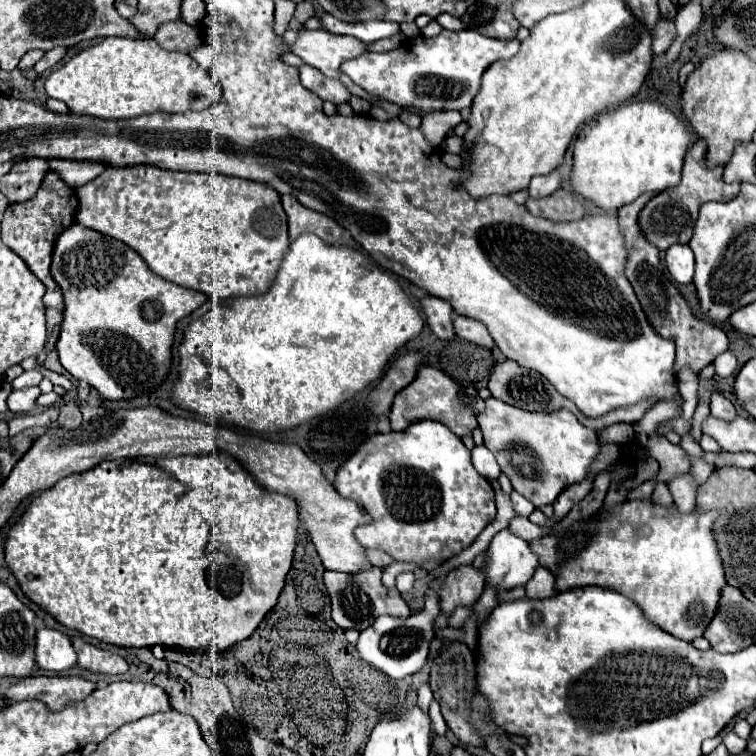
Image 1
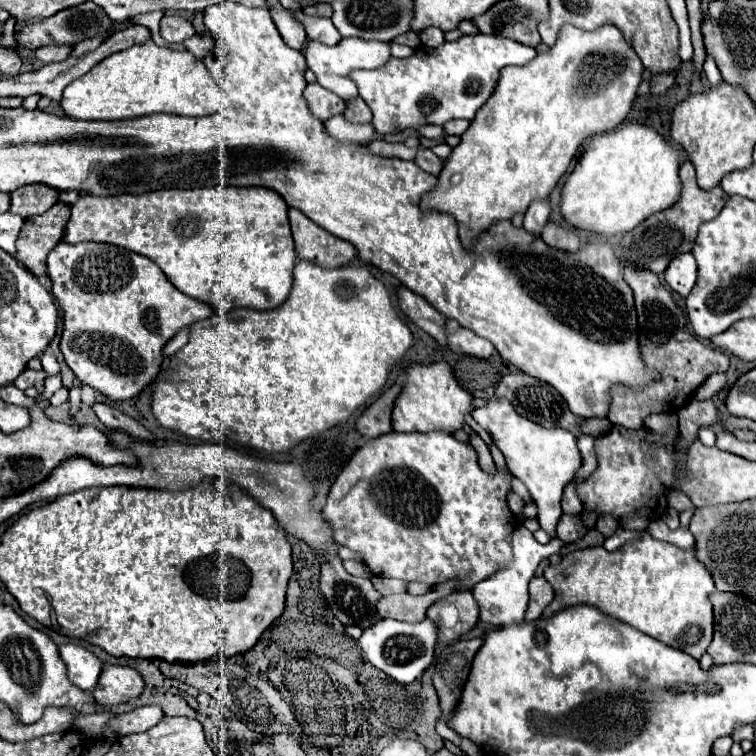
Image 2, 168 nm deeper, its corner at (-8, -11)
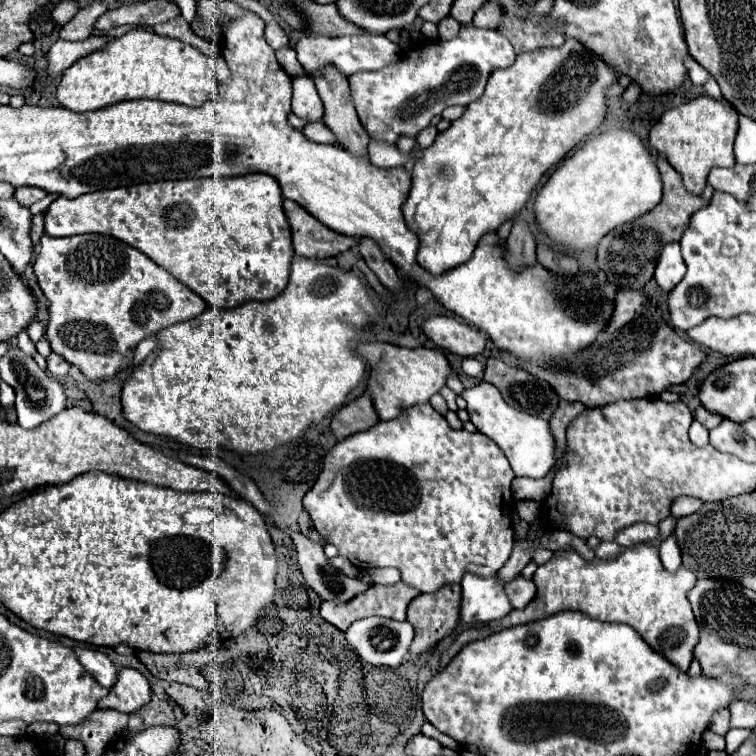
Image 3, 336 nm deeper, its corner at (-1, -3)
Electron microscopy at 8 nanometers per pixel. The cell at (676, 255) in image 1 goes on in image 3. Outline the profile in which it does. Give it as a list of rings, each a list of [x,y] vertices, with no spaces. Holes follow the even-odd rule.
[[[672,242],[672,244],[666,244],[660,258],[658,258],[658,264],[656,264],[656,282],[662,290],[670,292],[686,274],[686,264],[682,260],[682,254],[680,254],[680,244]]]

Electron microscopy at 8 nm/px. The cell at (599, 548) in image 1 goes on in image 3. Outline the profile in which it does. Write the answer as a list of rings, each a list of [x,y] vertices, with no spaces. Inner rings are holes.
[[[636,544],[624,550],[618,558],[594,562],[586,562],[574,550],[560,552],[550,562],[538,566],[532,582],[538,588],[532,602],[522,610],[512,610],[506,616],[506,626],[502,626],[502,620],[494,622],[492,626],[480,626],[480,638],[486,638],[508,626],[520,626],[536,622],[540,618],[548,618],[562,610],[578,610],[592,620],[622,622],[632,626],[654,652],[660,652],[682,672],[688,670],[692,662],[692,648],[698,642],[698,624],[694,620],[686,594],[696,584],[696,576],[692,576],[692,572],[688,572],[686,568],[680,568],[680,572],[676,574],[664,572],[658,550],[654,546]]]

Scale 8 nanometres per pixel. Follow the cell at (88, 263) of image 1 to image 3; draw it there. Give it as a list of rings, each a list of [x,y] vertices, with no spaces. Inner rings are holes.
[[[44,234],[40,238],[34,274],[40,290],[50,302],[46,338],[52,350],[60,354],[68,364],[78,366],[80,372],[90,380],[114,376],[118,370],[130,366],[132,352],[140,340],[156,334],[170,324],[192,320],[208,306],[200,296],[188,290],[146,254],[140,254],[136,248],[104,234],[80,234],[70,238],[52,238]]]

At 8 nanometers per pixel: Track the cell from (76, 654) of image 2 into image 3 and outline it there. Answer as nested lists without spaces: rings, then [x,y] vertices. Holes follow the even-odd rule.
[[[76,648],[74,650],[78,660],[84,664],[84,668],[104,686],[104,688],[112,688],[118,676],[118,668],[112,664],[112,660],[100,652],[100,650],[92,650],[92,648]]]

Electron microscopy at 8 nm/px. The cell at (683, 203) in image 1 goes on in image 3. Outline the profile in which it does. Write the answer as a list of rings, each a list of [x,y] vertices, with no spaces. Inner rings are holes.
[[[658,156],[656,166],[658,166],[658,172],[660,172],[660,180],[662,180],[662,200],[660,200],[660,204],[656,208],[652,208],[648,214],[644,214],[642,218],[614,228],[598,244],[598,252],[596,252],[598,268],[602,272],[606,272],[608,280],[618,290],[624,290],[624,288],[626,290],[640,290],[640,288],[644,288],[644,284],[654,274],[656,260],[658,260],[662,248],[668,242],[678,242],[682,238],[684,230],[688,228],[688,220],[690,220],[692,212],[704,208],[710,202],[712,192],[714,192],[710,186],[706,186],[702,194],[694,196],[684,188],[680,174],[666,162],[666,158]]]

